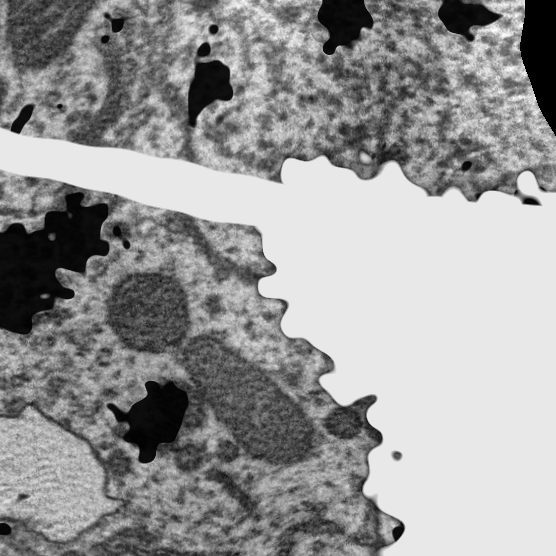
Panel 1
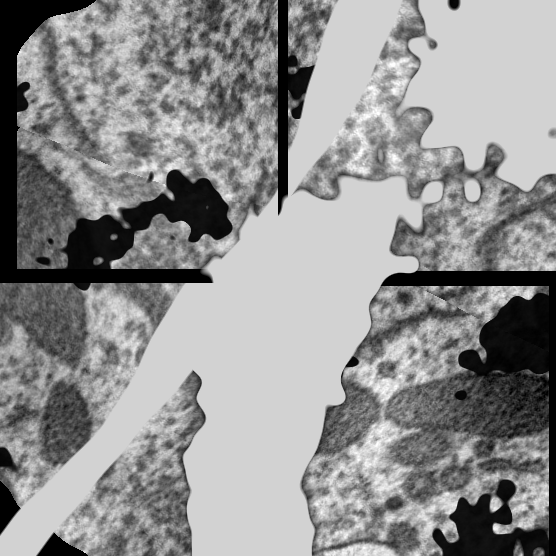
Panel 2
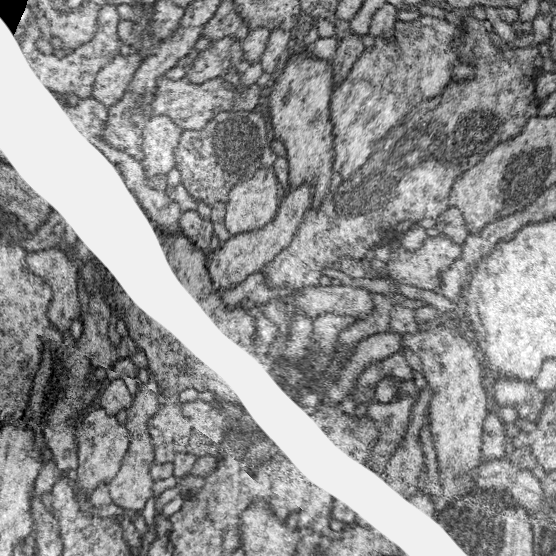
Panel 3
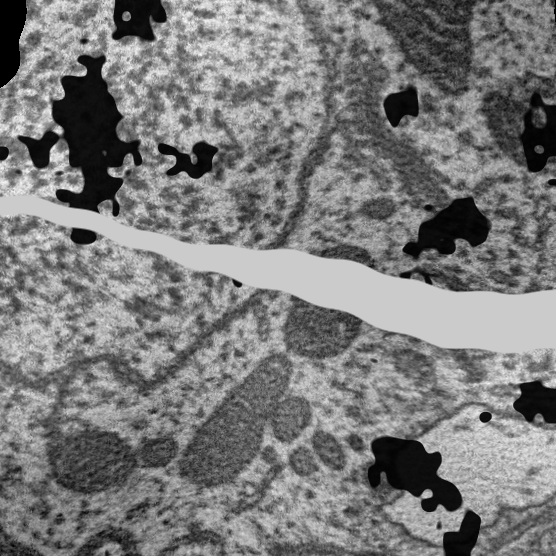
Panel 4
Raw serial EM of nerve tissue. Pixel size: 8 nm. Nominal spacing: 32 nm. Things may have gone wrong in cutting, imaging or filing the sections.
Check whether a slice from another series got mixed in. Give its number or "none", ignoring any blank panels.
3

